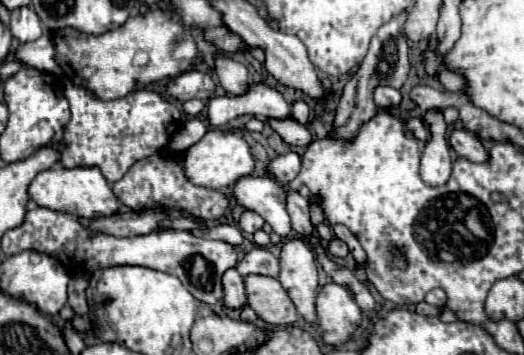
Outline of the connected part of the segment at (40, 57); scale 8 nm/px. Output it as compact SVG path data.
M43 33L37 41L21 45L17 49L17 59L25 65L35 65L35 69L63 75L63 69L55 61L55 43L49 33Z

